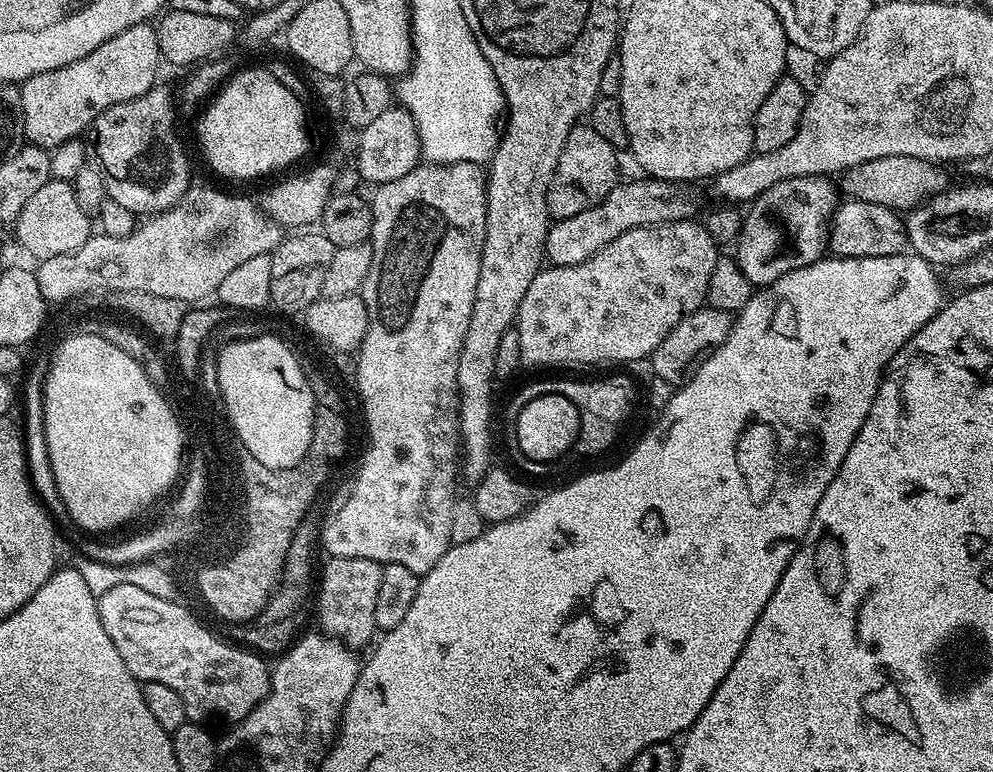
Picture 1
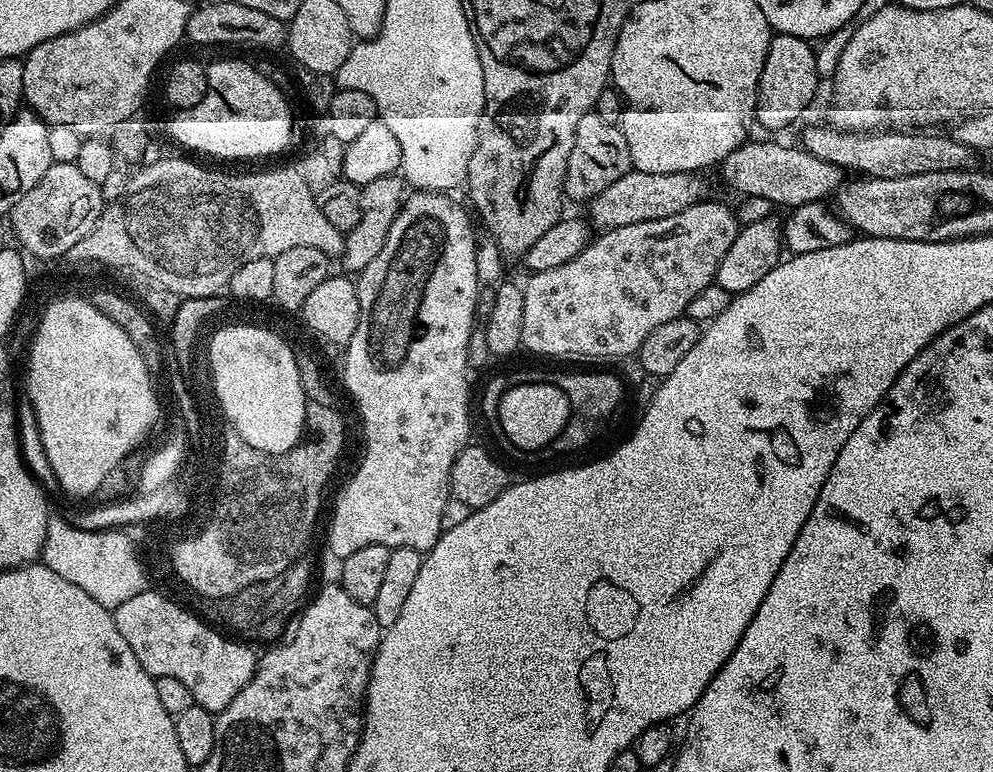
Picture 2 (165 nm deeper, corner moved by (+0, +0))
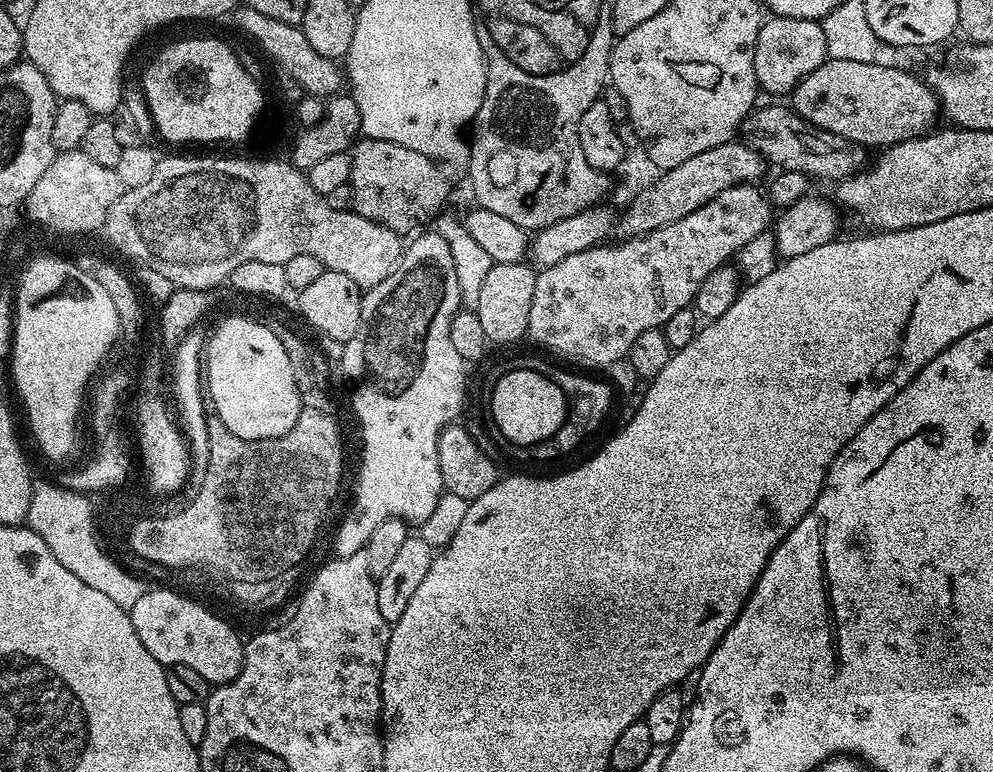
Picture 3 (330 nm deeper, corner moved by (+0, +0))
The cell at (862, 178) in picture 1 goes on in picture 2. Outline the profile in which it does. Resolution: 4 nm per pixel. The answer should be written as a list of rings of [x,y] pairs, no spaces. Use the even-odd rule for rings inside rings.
[[[754,140],[741,144],[718,165],[721,178],[734,191],[740,192],[741,197],[766,198],[769,205],[781,204],[784,210],[791,210],[815,200],[823,201],[845,183],[844,169],[813,156],[803,147],[791,148],[788,144],[775,144],[772,140]]]

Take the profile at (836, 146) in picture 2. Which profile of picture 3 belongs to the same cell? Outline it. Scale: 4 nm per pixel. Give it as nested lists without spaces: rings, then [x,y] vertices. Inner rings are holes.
[[[776,102],[774,106],[757,107],[749,115],[744,124],[744,135],[747,136],[745,139],[749,147],[759,152],[765,161],[776,165],[774,167],[777,169],[805,173],[813,179],[839,182],[854,173],[858,164],[853,154],[855,151],[847,140],[807,123],[789,105],[778,104],[780,103]]]

